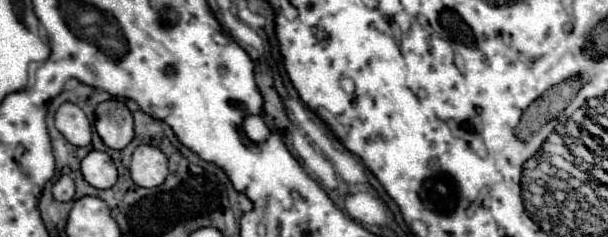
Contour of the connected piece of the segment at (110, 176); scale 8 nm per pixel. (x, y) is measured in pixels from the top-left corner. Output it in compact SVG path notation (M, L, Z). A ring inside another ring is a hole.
M92 150L82 160L82 174L94 188L112 188L118 180L118 170L106 152Z

